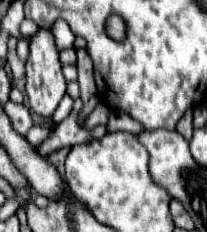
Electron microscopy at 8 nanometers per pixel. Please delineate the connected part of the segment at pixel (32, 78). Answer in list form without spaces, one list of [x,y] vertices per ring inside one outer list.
[[[38,27],[36,35],[30,37],[30,53],[26,59],[26,99],[34,113],[38,113],[44,119],[50,119],[54,109],[58,107],[60,99],[66,93],[66,79],[62,77],[62,65],[60,65],[60,51],[56,47],[54,35],[50,27]]]

